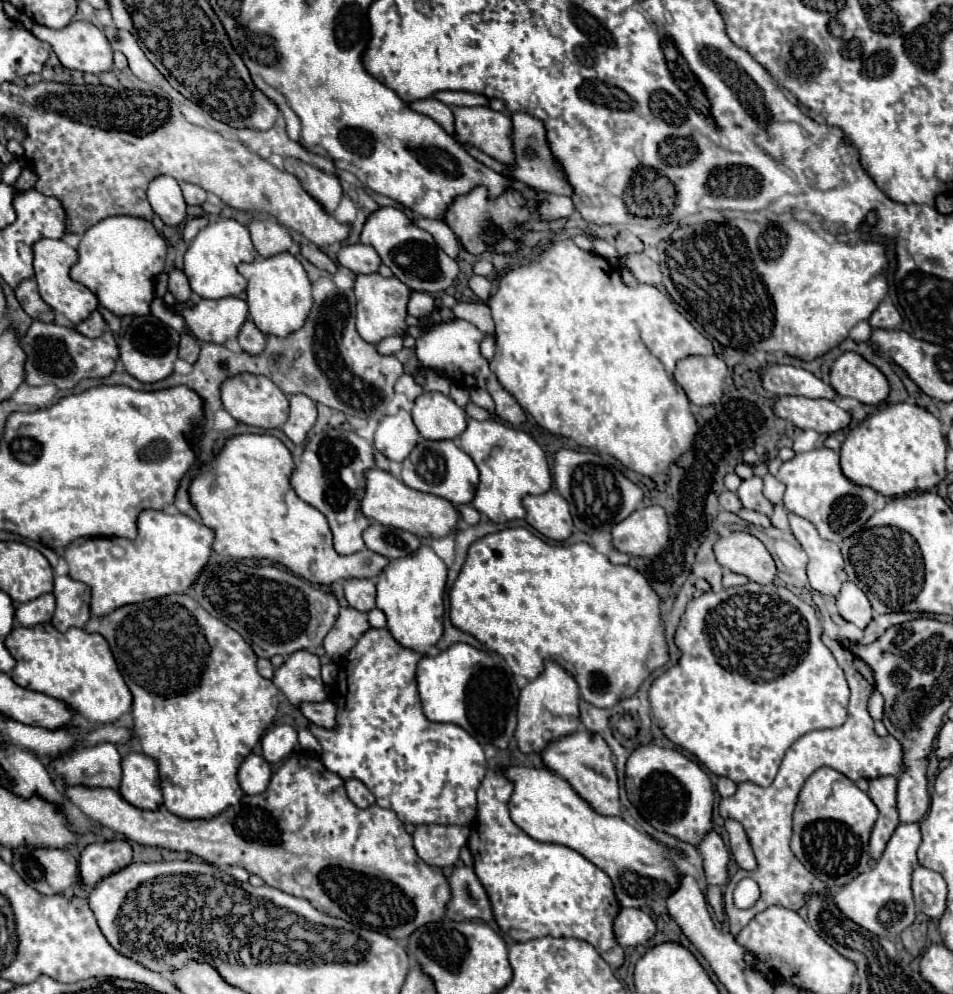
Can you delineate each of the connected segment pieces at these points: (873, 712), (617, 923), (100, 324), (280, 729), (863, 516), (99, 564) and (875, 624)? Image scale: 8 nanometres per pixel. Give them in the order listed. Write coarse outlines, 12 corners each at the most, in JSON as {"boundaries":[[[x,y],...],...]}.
{"boundaries":[[[878,691],[870,697],[870,717],[882,719],[884,699]],[[622,909],[614,935],[622,947],[646,945],[654,921],[640,909]],[[98,311],[86,321],[74,325],[86,337],[98,337],[108,329]],[[290,725],[262,737],[262,755],[276,765],[298,747]],[[828,447],[798,453],[776,479],[790,513],[842,543],[876,493],[848,481]],[[142,511],[138,537],[66,549],[94,615],[186,593],[214,531]],[[916,613],[874,615],[864,629],[862,645],[874,643],[892,625],[918,617]]]}

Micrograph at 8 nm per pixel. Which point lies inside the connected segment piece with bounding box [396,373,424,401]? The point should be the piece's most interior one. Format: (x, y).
(406, 384)

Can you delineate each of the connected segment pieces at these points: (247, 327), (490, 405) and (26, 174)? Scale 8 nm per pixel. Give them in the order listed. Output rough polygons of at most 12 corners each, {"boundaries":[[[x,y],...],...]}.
{"boundaries":[[[246,319],[238,341],[246,353],[264,349],[266,335]],[[472,389],[472,403],[486,411],[494,411],[492,397],[482,389]],[[24,167],[16,187],[20,191],[32,189],[36,183],[34,171]]]}

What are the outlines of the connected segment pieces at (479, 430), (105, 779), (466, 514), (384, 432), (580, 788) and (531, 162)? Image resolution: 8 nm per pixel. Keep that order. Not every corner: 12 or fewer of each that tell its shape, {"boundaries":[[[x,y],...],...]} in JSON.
{"boundaries":[[[470,419],[458,445],[480,483],[472,505],[494,523],[552,485],[524,431]],[[112,743],[52,759],[62,787],[118,789],[120,753]],[[460,505],[458,511],[466,523],[480,523],[480,513],[472,505]],[[408,411],[384,417],[374,447],[402,463],[416,447],[418,429]],[[592,731],[542,753],[597,813],[622,817],[612,751]],[[514,113],[516,163],[504,165],[466,145],[496,173],[510,173],[532,189],[572,195],[550,153],[542,121]]]}

